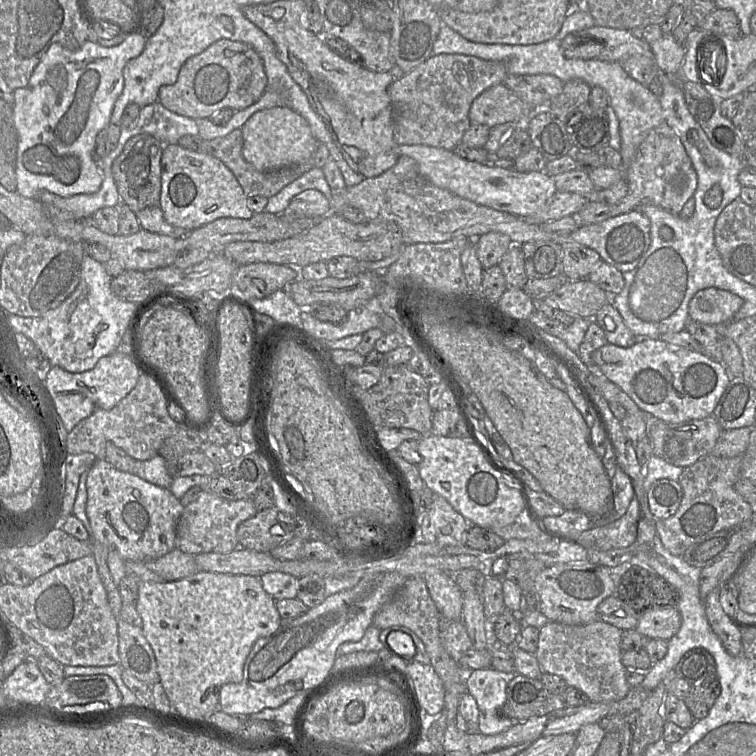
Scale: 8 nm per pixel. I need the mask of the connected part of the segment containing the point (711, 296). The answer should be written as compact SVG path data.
M709 287L695 293L689 302L689 320L718 326L732 321L743 299L727 290Z

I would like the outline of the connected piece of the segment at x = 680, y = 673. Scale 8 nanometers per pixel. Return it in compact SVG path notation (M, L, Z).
M694 648L685 653L674 669L674 674L691 685L700 684L710 675L716 675L716 662L704 648Z

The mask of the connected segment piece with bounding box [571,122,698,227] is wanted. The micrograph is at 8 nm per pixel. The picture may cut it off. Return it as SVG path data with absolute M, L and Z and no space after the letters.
M667 122L646 133L633 160L624 169L624 177L628 184L626 196L617 204L605 204L589 199L578 213L571 215L578 227L600 223L638 209L647 203L659 206L671 214L679 215L685 203L693 197L698 184L692 161L679 136Z

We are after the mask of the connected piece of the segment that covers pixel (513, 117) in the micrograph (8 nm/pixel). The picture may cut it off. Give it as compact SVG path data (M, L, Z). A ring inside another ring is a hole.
M505 83L482 92L471 104L471 124L483 124L492 128L507 122L524 124L533 114L530 109Z

